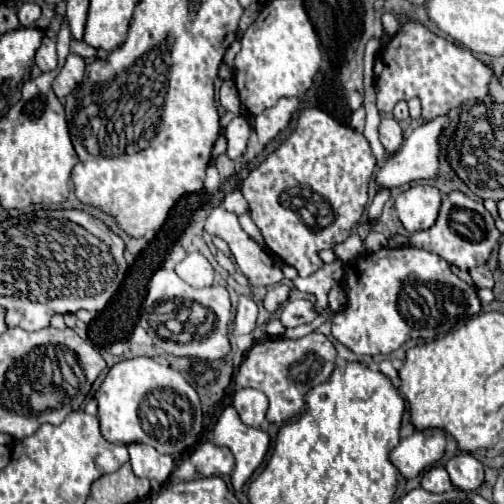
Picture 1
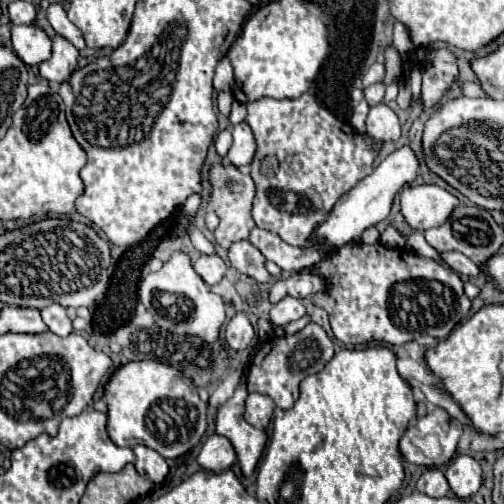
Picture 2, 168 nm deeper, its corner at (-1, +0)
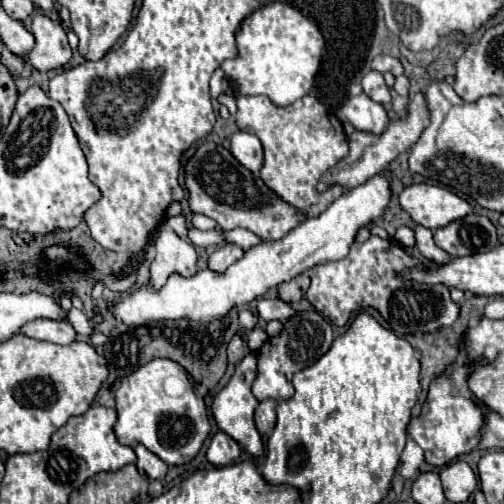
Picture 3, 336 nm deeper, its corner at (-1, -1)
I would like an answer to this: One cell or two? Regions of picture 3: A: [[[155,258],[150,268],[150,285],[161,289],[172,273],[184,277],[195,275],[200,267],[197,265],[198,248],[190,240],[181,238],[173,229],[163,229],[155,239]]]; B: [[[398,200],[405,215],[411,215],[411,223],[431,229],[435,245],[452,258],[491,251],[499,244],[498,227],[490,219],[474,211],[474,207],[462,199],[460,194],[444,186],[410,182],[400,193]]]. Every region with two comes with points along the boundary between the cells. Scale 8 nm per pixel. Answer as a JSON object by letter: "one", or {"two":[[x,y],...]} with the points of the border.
{"A":"one","B":{"two":[[474,211],[453,220],[432,230]]}}

